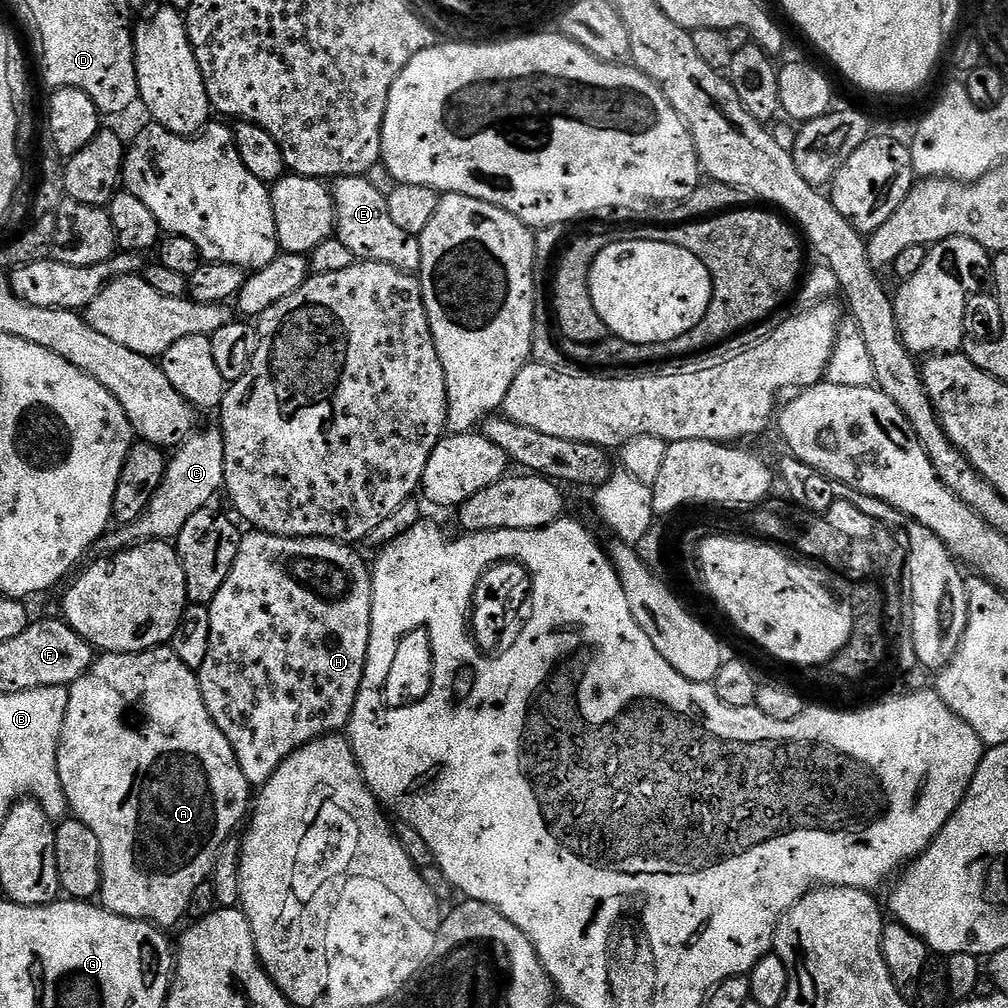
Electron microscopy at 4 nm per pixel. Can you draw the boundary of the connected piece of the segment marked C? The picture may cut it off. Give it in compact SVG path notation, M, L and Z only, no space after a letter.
M200 432L188 437L175 449L176 457L167 461L164 470L164 481L156 492L156 497L148 505L148 511L131 527L119 529L116 536L116 548L123 550L145 540L167 540L180 535L180 531L204 508L213 502L212 495L224 488L224 433Z

